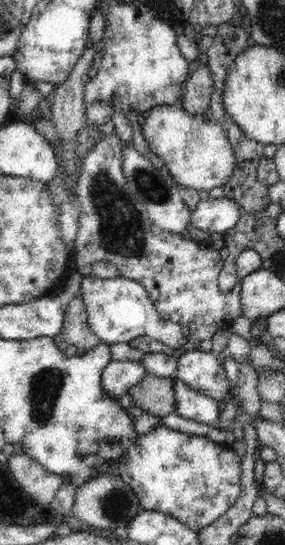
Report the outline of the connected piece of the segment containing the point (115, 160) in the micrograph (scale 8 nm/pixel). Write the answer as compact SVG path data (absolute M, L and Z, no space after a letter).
M116 134L102 135L85 152L81 160L80 175L76 181L77 194L80 198L80 223L75 239L76 269L83 276L92 274L92 264L98 261L106 261L117 265L121 276L141 283L153 301L156 311L164 321L174 322L189 327L190 335L182 347L168 347L162 342L152 339L147 335L132 339L129 344L144 353L160 353L179 357L187 351L198 350L204 339L214 337L220 329L229 329L236 317L242 316L240 279L250 275L261 267L262 258L254 249L245 249L246 253L238 255L238 283L228 293L219 288L219 275L225 263L217 249L209 243L195 242L193 239L182 237L162 230L158 224L154 224L149 218L146 206L130 191L123 172L123 145Z

